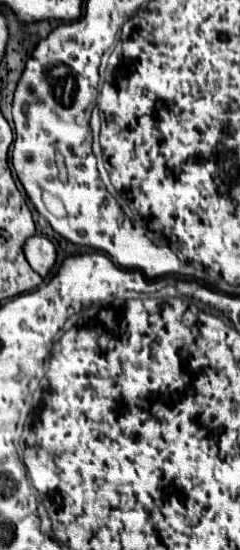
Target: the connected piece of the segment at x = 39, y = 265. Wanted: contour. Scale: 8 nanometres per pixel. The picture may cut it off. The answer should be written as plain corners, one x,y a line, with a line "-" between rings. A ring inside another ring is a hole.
32,235
30,239
26,239
22,251
24,251
26,261
30,263
30,267
32,267
38,275
46,277
48,271
54,267
56,249
54,249
54,245
50,243
50,239
40,237
40,235

